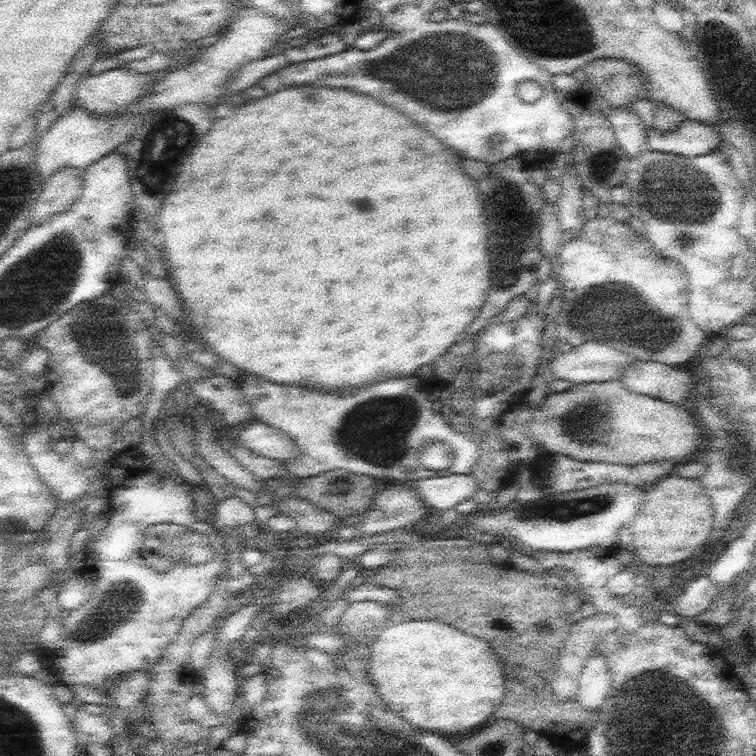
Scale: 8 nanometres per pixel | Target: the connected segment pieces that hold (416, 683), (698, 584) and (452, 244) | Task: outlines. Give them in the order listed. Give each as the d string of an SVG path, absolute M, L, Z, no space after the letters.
M412 620L386 626L373 638L369 655L368 671L372 674L372 684L388 710L398 712L412 726L424 732L464 734L489 722L506 694L505 668L489 641L440 621Z
M701 575L693 580L679 596L675 616L690 620L709 610L717 595L715 582L707 575Z
M300 85L285 88L270 96L263 96L254 102L237 106L226 118L218 120L210 128L210 132L194 146L194 150L190 152L192 164L184 162L184 166L180 168L180 172L176 176L176 184L172 186L172 192L166 196L162 210L159 212L160 230L166 240L166 260L168 260L168 266L172 268L172 278L176 282L176 288L180 292L180 298L188 310L188 316L190 316L194 328L204 334L208 346L224 363L237 366L247 373L263 376L264 379L276 384L294 384L294 386L306 386L306 389L326 388L326 386L328 388L350 388L350 386L364 388L370 384L382 382L382 380L390 380L390 378L408 378L408 376L416 374L418 368L422 368L426 364L433 364L439 356L446 354L448 349L452 348L452 344L456 344L456 338L480 314L492 284L490 281L490 252L488 252L488 232L490 232L488 218L484 212L484 202L480 198L480 190L476 188L476 182L472 180L472 177L462 170L460 156L452 147L443 144L434 134L428 134L422 126L408 120L396 108L384 106L378 99L370 98L370 96L354 92L354 90L346 90L346 88L312 88L310 85Z

